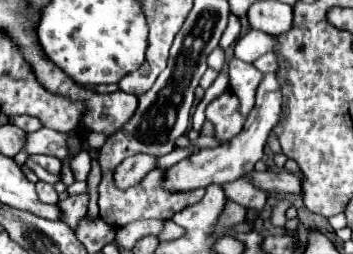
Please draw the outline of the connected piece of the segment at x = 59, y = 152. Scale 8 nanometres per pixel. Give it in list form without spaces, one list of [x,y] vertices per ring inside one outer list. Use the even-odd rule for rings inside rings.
[[[39,129],[39,131],[27,133],[25,145],[21,151],[29,155],[47,153],[57,159],[65,159],[67,157],[67,135],[59,131],[51,131],[51,129]]]

